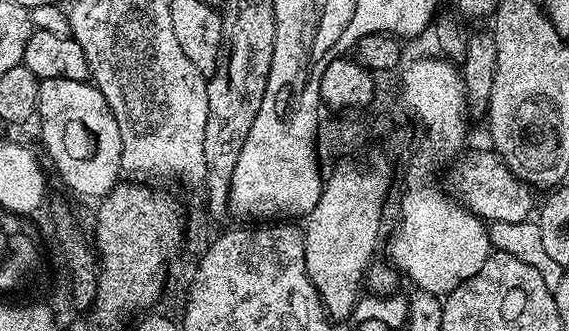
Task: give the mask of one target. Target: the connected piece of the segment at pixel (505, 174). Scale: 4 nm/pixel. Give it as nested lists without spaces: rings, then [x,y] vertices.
[[[492,150],[477,151],[473,155],[473,159],[465,159],[462,163],[457,163],[449,171],[449,176],[446,177],[443,187],[452,198],[456,199],[461,206],[476,215],[482,221],[489,223],[498,223],[499,221],[523,221],[529,219],[534,214],[535,203],[533,207],[534,188],[529,184],[524,183],[519,177],[515,177],[511,173],[511,169],[505,166]]]

